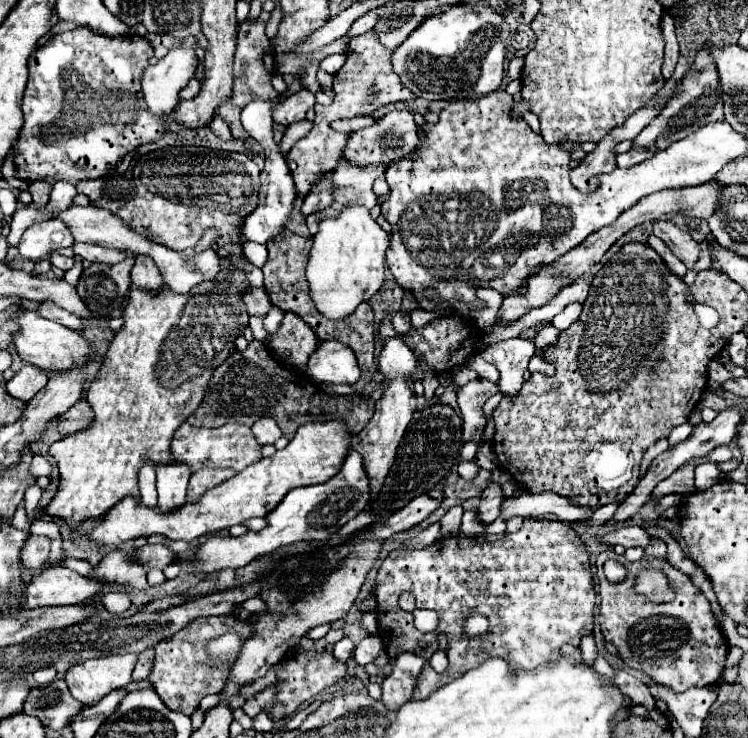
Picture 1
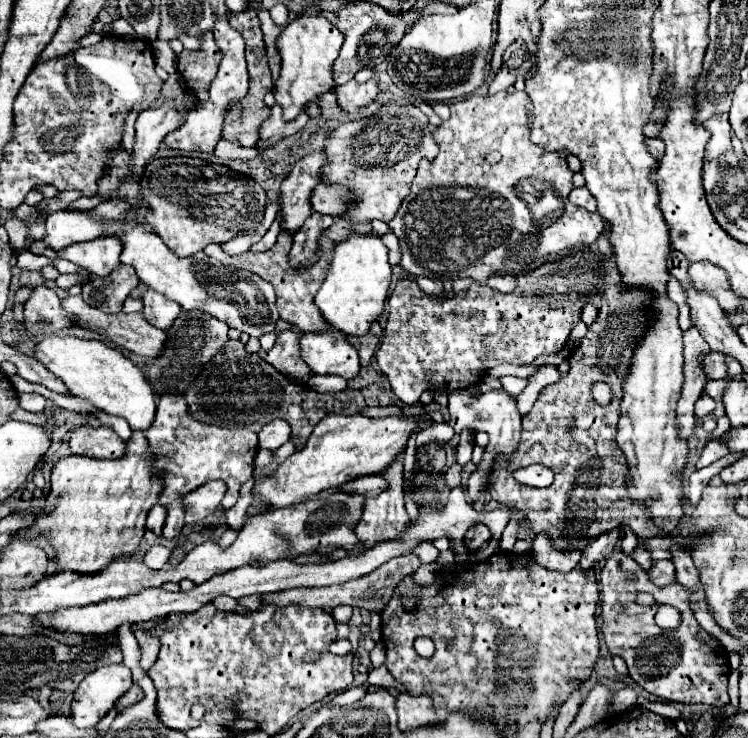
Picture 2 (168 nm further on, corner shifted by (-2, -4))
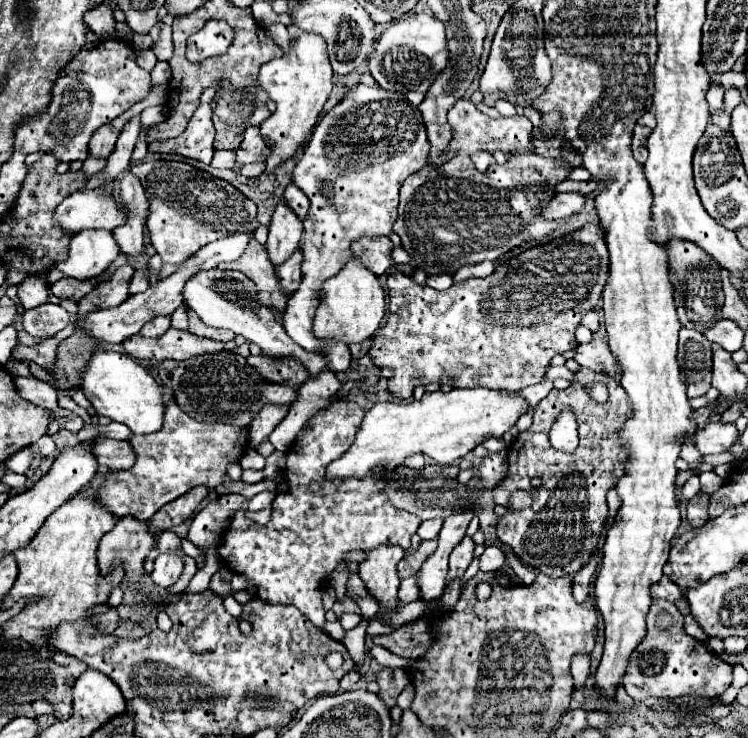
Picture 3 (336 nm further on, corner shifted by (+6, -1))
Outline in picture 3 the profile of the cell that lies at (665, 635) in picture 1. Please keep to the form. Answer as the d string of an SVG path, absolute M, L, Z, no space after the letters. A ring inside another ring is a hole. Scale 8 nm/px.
M654 601L648 613L648 637L636 647L630 657L628 673L624 675L626 693L640 701L646 697L674 699L688 693L700 693L708 697L720 697L732 683L732 667L726 665L720 657L710 653L702 641L684 633L682 613L668 601ZM660 613L670 613L674 617L672 627L656 629L656 619Z

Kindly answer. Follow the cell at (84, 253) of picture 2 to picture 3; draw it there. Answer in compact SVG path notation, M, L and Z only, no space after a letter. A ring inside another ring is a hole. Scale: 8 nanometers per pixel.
M88 229L76 233L70 241L68 261L60 263L58 269L74 279L92 279L98 277L108 265L118 257L118 245L110 231L106 229Z

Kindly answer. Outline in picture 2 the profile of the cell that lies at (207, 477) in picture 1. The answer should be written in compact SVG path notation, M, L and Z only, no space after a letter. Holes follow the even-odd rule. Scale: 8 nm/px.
M208 480L206 484L202 484L202 488L194 488L192 492L188 492L188 496L184 496L186 524L194 526L210 516L216 508L220 508L224 494L226 484L220 480Z

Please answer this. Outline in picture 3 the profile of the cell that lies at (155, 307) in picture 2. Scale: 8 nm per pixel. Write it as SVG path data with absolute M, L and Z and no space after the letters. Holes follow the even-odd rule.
M156 317L154 321L146 323L140 333L146 337L162 337L168 329L170 329L170 317Z

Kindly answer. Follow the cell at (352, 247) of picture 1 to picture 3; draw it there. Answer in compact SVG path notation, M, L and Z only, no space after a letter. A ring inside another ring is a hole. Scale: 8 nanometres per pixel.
M352 257L348 267L344 267L338 275L328 279L322 287L322 303L316 311L312 333L316 339L332 339L332 341L344 341L360 343L374 335L374 331L380 327L380 321L386 311L386 299L384 291L378 283L378 277L366 269L366 265L360 261L360 257Z

